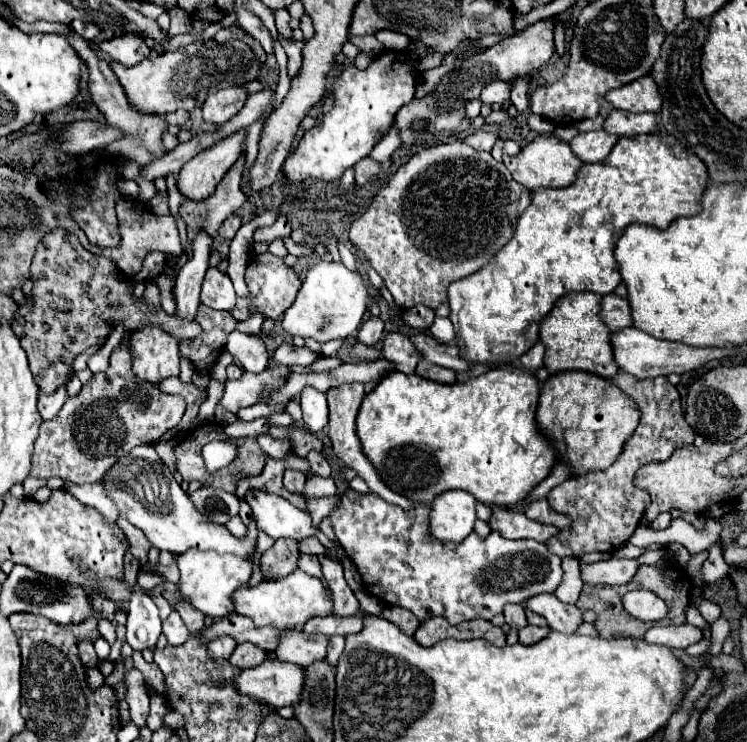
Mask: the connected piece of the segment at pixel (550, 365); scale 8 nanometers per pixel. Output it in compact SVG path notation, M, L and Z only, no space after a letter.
M565 294L539 324L539 340L545 346L545 368L549 374L565 370L589 372L601 378L611 378L619 368L613 362L609 344L609 328L599 318L599 302L595 294Z

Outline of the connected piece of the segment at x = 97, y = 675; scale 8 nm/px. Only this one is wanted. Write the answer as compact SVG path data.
M85 668L85 674L87 674L87 686L91 690L95 690L103 684L103 674L99 672L99 668Z

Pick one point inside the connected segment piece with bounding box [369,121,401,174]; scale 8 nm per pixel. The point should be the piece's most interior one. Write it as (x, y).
(382, 152)

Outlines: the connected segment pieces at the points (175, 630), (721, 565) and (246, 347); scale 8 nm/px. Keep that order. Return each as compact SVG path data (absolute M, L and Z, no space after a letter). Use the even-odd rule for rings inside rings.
M171 612L167 620L163 620L163 634L167 636L169 644L171 646L179 646L179 644L185 644L187 638L189 638L189 630L187 626L183 624L179 612Z
M717 540L717 544L713 544L711 548L707 548L707 552L709 552L709 558L703 564L703 578L707 584L711 584L729 574L729 564L723 560L721 540Z
M233 330L229 334L225 350L235 360L239 360L239 366L243 370L247 370L247 372L259 374L269 364L269 354L267 354L265 342L261 338L257 338L257 336L247 336L247 334L241 334L241 332Z

